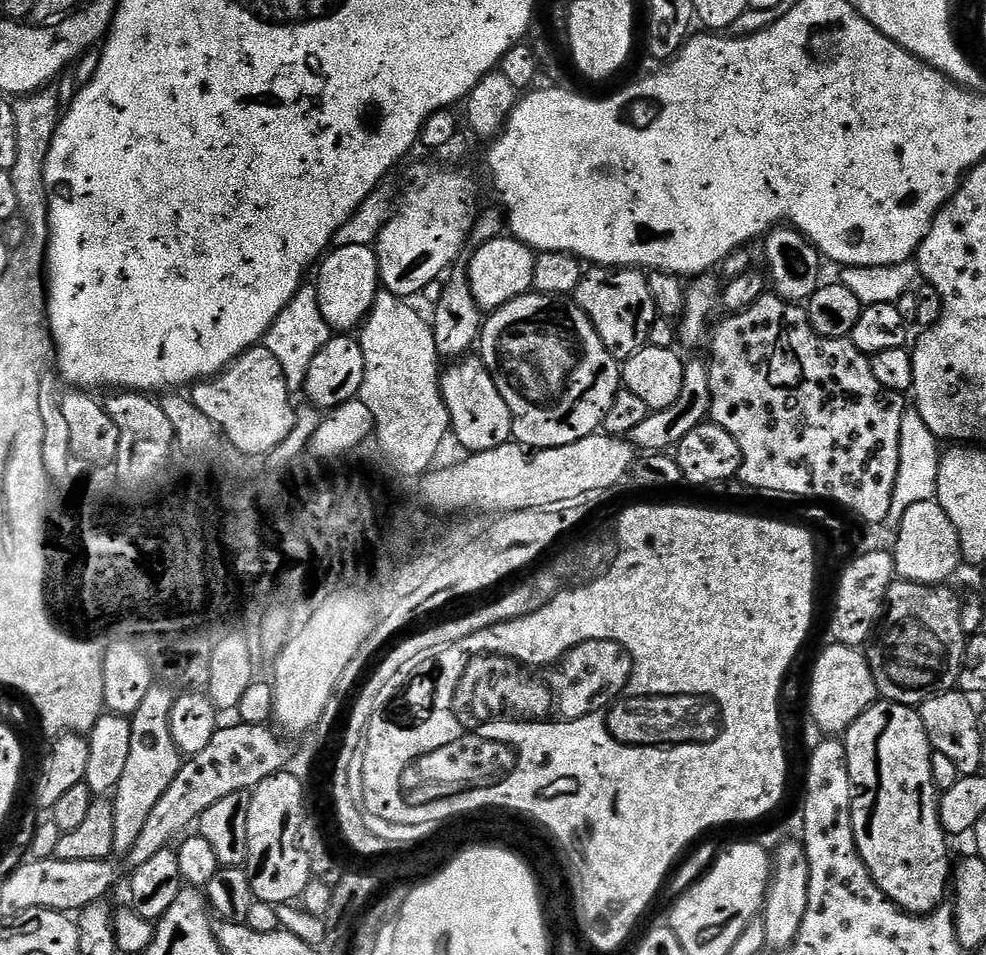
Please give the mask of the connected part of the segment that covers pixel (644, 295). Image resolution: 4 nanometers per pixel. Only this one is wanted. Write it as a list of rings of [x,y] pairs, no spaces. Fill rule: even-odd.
[[[589,267],[578,282],[574,303],[590,318],[598,338],[602,338],[602,346],[621,362],[648,344],[651,324],[658,317],[647,286],[647,275],[638,268]]]

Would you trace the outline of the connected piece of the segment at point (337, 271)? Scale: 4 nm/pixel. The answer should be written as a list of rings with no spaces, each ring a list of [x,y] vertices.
[[[341,243],[323,257],[319,268],[318,299],[322,318],[332,330],[359,329],[382,288],[375,247]]]

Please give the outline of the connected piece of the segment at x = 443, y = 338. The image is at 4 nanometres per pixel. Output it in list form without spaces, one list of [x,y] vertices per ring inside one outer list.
[[[481,209],[473,219],[471,232],[465,240],[465,249],[456,256],[446,279],[443,281],[444,289],[440,297],[434,301],[436,308],[430,315],[430,323],[434,334],[434,342],[441,357],[460,358],[473,351],[477,343],[480,329],[482,327],[482,313],[474,294],[470,290],[468,281],[469,264],[472,261],[474,251],[479,249],[488,240],[495,240],[504,230],[504,216],[499,210]]]

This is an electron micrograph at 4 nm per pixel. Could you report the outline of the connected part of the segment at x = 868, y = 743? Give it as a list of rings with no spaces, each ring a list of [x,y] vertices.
[[[880,698],[848,727],[842,739],[854,789],[852,825],[860,856],[887,900],[894,901],[903,912],[927,916],[945,903],[944,891],[949,891],[954,864],[948,861],[950,840],[940,824],[938,789],[930,770],[933,751],[920,713],[915,707]]]

